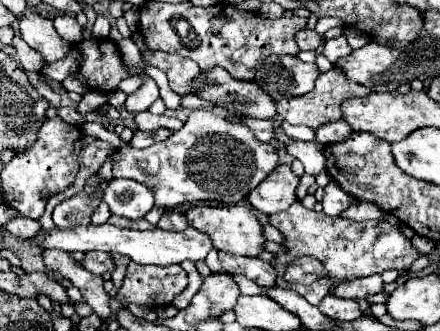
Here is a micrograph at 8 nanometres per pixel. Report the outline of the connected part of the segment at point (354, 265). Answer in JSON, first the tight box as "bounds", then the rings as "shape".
{"bounds":[268,201,420,305],"shape":[[[296,201],[286,211],[270,215],[268,223],[274,225],[284,237],[284,241],[282,241],[284,251],[278,251],[272,261],[272,265],[276,267],[276,271],[280,271],[280,275],[284,275],[286,265],[292,259],[302,257],[302,255],[316,257],[324,263],[328,279],[324,279],[324,277],[316,279],[312,285],[294,285],[294,283],[286,283],[282,277],[276,277],[276,285],[304,293],[306,301],[312,305],[318,305],[322,301],[322,297],[328,295],[330,283],[332,285],[348,283],[358,277],[370,277],[374,273],[382,273],[384,269],[406,271],[420,257],[420,253],[410,245],[410,241],[402,235],[402,231],[386,221],[378,219],[378,221],[356,223],[356,221],[342,219],[342,217],[328,217],[314,209],[304,209],[300,205],[300,201]]]}

